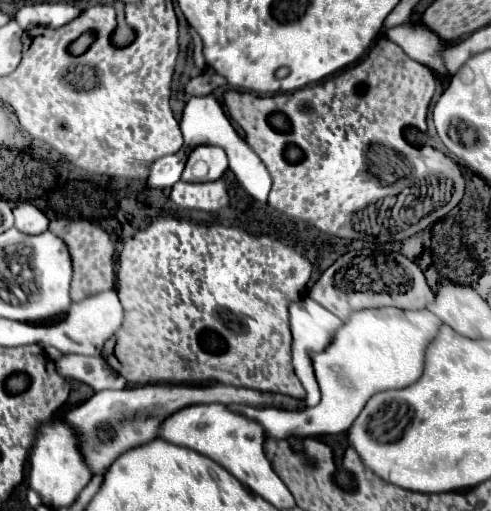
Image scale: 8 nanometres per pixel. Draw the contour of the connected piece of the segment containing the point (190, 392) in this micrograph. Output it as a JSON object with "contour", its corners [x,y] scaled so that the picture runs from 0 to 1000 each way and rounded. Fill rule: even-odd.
{"contour":[[[452,750],[415,753],[415,757],[391,757],[391,753],[293,753],[293,757],[248,763],[212,763],[198,767],[179,785],[138,804],[126,820],[138,836],[147,836],[163,886],[171,890],[171,906],[179,906],[179,918],[187,933],[212,930],[212,922],[265,875],[293,871],[310,859],[318,859],[334,820],[354,812],[358,804],[407,793],[407,789],[501,789],[521,796],[574,796],[574,800],[611,800],[619,796],[615,785],[595,781],[587,773],[554,773],[554,769],[530,769],[517,761],[493,761],[493,757],[468,757]],[[248,816],[248,824],[244,824]]]}

